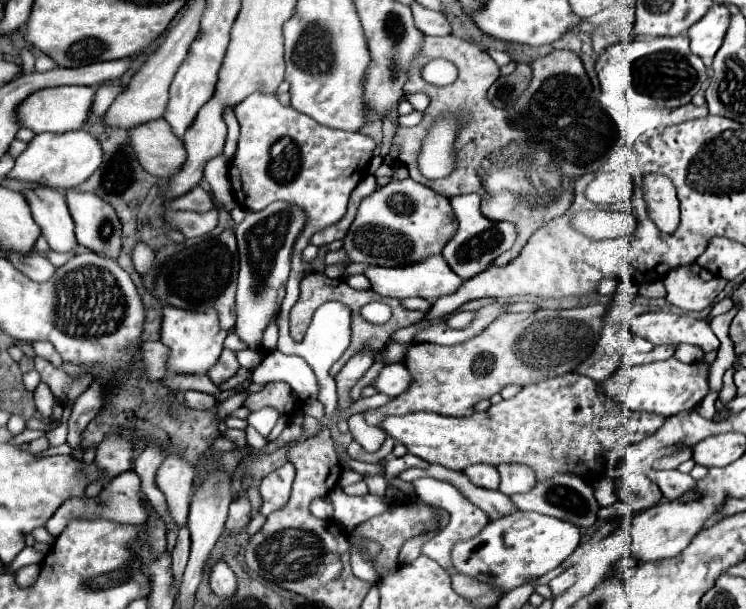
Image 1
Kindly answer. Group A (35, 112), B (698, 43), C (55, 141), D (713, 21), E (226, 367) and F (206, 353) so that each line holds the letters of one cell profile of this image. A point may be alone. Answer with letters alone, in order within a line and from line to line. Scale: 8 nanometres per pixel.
A
B D
C
E
F

